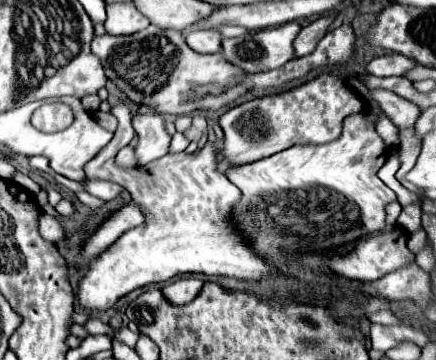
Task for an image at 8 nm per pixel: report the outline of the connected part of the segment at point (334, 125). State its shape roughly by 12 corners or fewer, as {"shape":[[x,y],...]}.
{"shape":[[336,75],[226,111],[230,167],[328,143],[364,101]]}

